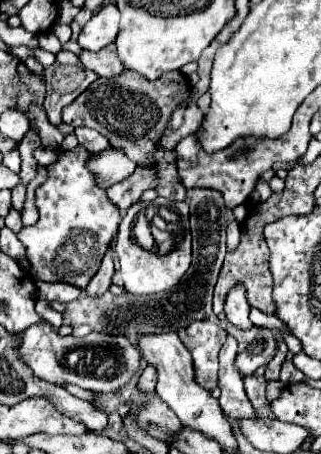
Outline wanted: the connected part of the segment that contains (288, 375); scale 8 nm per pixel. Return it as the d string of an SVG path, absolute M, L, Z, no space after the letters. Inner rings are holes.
M285 361L285 363L283 363L283 369L281 369L281 381L283 381L285 385L301 383L301 381L305 381L305 375L303 375L291 361Z

